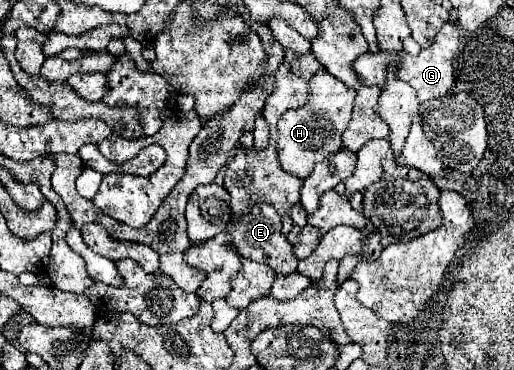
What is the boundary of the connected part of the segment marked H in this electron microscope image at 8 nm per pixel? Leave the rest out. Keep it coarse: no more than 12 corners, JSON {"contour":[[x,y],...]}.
{"contour":[[327,71],[279,121],[283,171],[307,179],[341,149],[355,91]]}

